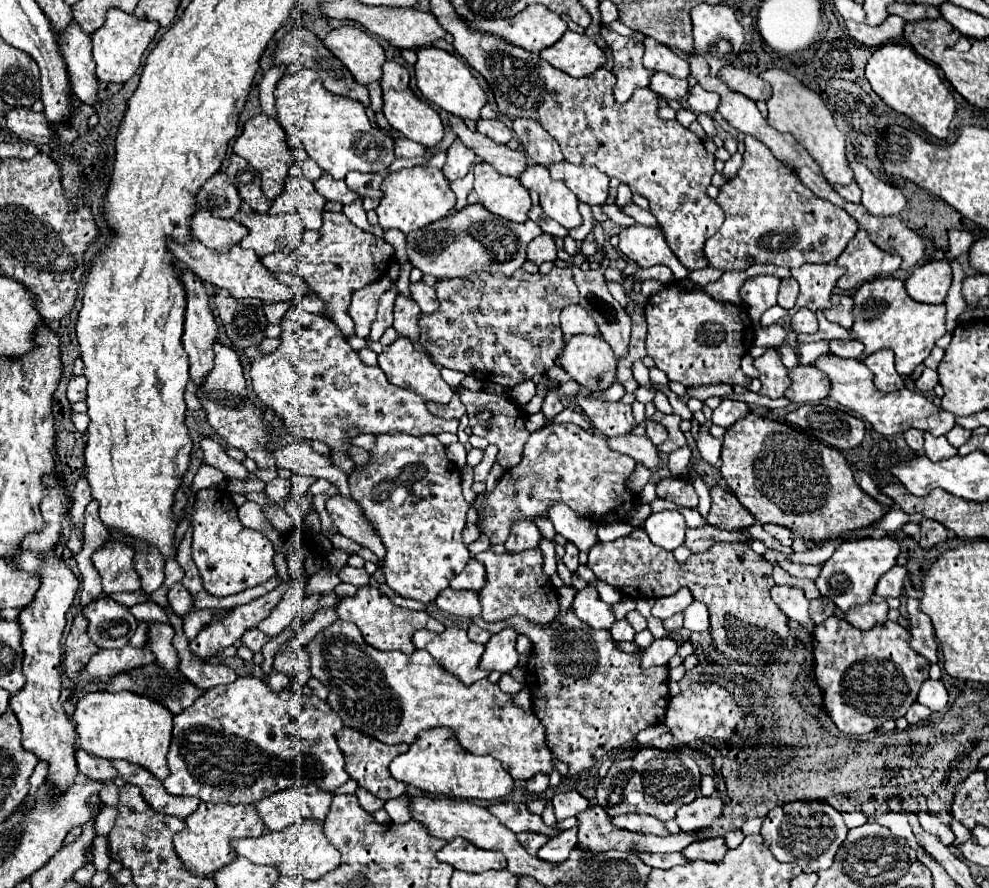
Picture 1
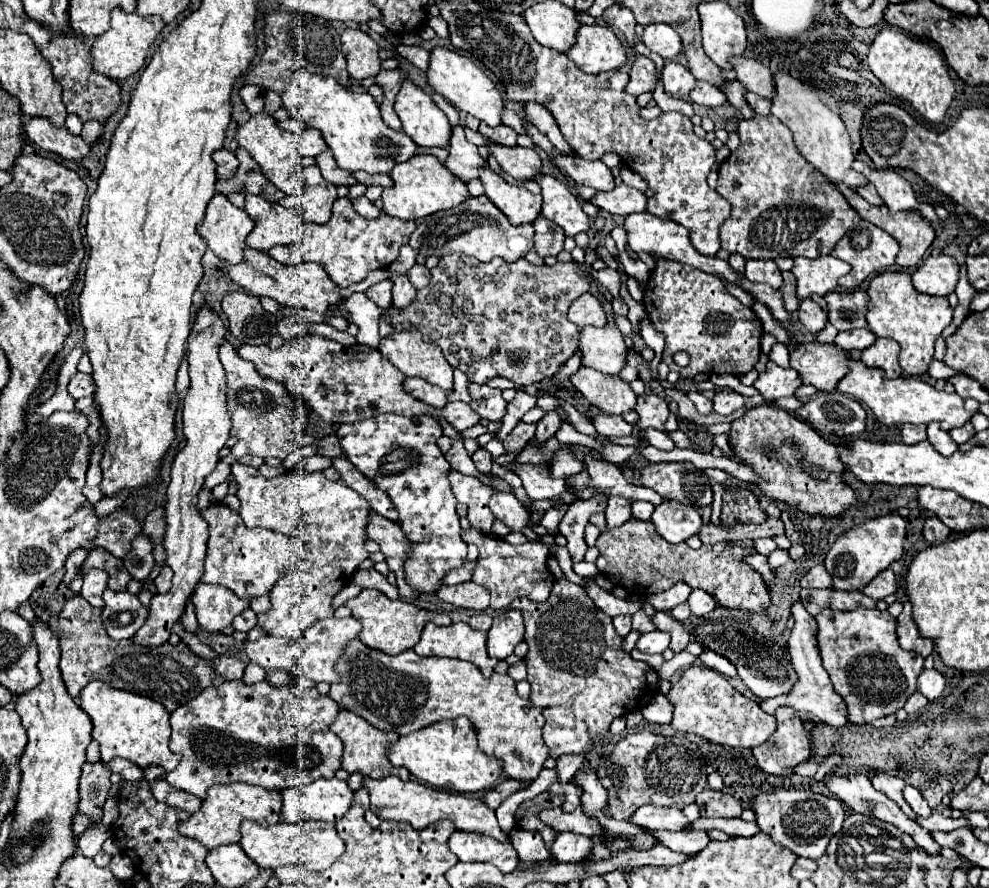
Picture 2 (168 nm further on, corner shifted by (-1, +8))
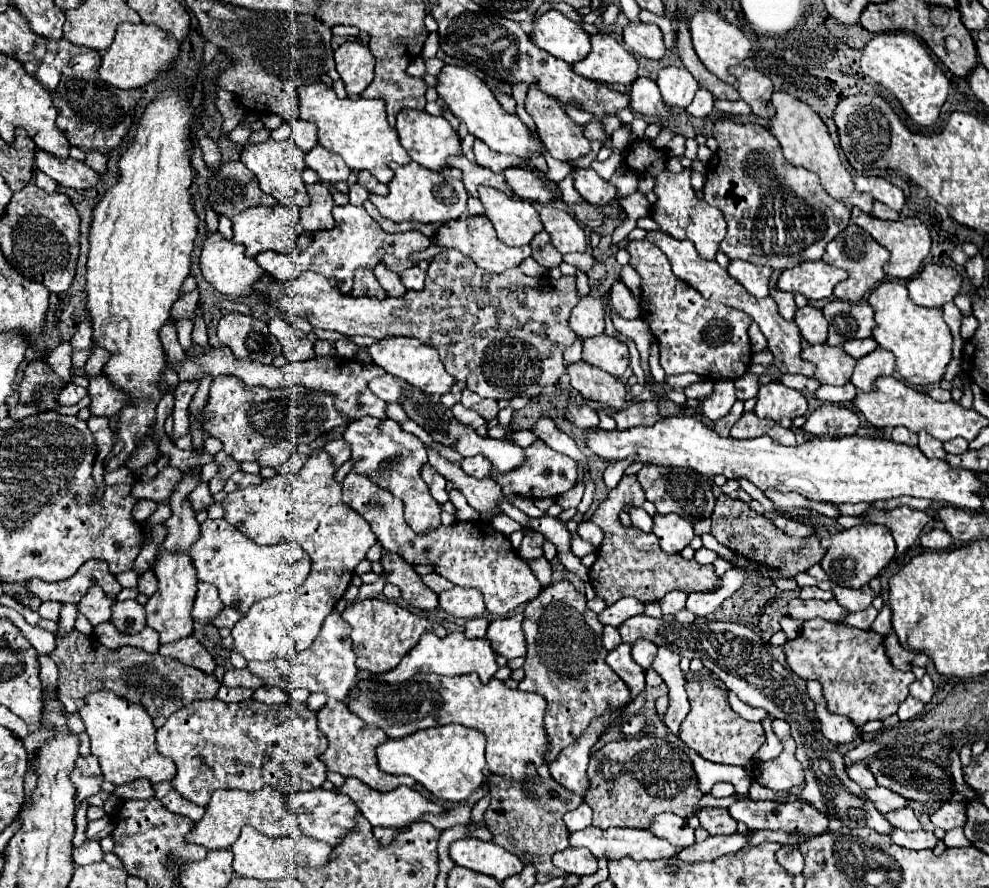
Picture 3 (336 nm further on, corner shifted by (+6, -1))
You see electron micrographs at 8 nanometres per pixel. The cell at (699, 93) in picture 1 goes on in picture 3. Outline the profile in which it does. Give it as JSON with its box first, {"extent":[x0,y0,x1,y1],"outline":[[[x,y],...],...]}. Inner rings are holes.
{"extent":[685,90,715,118],"outline":[[[697,90],[693,102],[685,108],[691,116],[697,116],[697,118],[705,118],[709,116],[713,110],[715,110],[715,104],[713,104],[713,96],[709,90]]]}

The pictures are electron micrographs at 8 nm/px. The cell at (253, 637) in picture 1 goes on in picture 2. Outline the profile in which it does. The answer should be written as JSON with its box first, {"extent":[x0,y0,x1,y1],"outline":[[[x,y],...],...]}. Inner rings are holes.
{"extent":[232,609,256,631],"outline":[[[244,609],[240,615],[234,617],[232,627],[234,627],[236,631],[250,631],[250,629],[256,625],[254,619],[256,619],[256,613],[254,613],[252,609]]]}

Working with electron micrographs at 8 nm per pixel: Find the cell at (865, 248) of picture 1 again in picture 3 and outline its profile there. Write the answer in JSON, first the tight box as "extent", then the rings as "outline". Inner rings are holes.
{"extent":[825,224,889,302],"outline":[[[849,224],[849,228],[845,228],[835,240],[831,240],[831,242],[827,244],[825,262],[849,272],[849,278],[843,280],[843,282],[839,282],[839,284],[835,286],[835,290],[833,290],[833,294],[835,294],[839,300],[857,302],[857,300],[863,298],[865,292],[869,292],[873,286],[877,286],[877,284],[885,278],[883,266],[889,262],[889,252],[887,252],[881,244],[873,242],[873,238],[869,238],[869,234],[865,234],[859,226]]]}

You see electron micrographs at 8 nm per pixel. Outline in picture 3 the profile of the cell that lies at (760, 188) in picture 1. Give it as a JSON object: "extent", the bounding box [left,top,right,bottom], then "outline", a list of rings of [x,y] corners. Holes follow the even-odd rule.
{"extent":[703,120,851,270],"outline":[[[721,120],[721,122],[715,122],[713,134],[715,134],[715,140],[719,142],[719,150],[715,152],[715,156],[713,156],[711,162],[707,164],[707,180],[705,180],[705,188],[703,188],[703,198],[705,198],[707,204],[719,208],[719,210],[723,212],[723,216],[725,216],[725,222],[727,222],[727,236],[725,236],[723,242],[721,242],[721,252],[723,252],[729,260],[745,260],[745,262],[751,262],[751,264],[757,264],[757,266],[769,266],[769,268],[779,268],[779,270],[793,268],[793,266],[797,266],[797,264],[801,264],[801,262],[807,262],[807,260],[821,260],[821,256],[825,254],[825,246],[827,246],[839,232],[843,232],[843,230],[849,226],[849,216],[851,216],[849,210],[851,210],[851,208],[845,206],[843,202],[831,198],[831,196],[823,190],[823,186],[819,184],[819,178],[817,178],[813,172],[789,164],[789,162],[785,160],[783,152],[781,152],[779,142],[775,140],[775,136],[773,136],[765,126],[761,126],[761,124],[751,124],[751,122],[749,122],[749,124],[735,124],[735,122],[731,122],[731,120]],[[747,170],[767,170],[767,178],[757,180],[757,178],[751,176]]]}

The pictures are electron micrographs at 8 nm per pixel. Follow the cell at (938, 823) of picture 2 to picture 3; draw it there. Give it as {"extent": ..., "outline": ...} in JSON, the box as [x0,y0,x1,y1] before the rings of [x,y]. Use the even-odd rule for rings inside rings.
{"extent":[885,806,921,830],"outline":[[[907,806],[903,810],[895,810],[891,814],[885,814],[885,818],[895,826],[895,828],[901,828],[901,830],[921,830],[921,822],[917,820],[917,816],[913,814],[913,810]]]}

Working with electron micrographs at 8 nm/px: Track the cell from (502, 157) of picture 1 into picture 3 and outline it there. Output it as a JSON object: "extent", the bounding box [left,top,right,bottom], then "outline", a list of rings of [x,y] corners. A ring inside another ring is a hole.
{"extent":[503,166,555,204],"outline":[[[509,166],[503,170],[503,176],[507,184],[511,186],[511,190],[523,200],[535,200],[535,202],[547,204],[555,198],[555,194],[527,168]]]}

